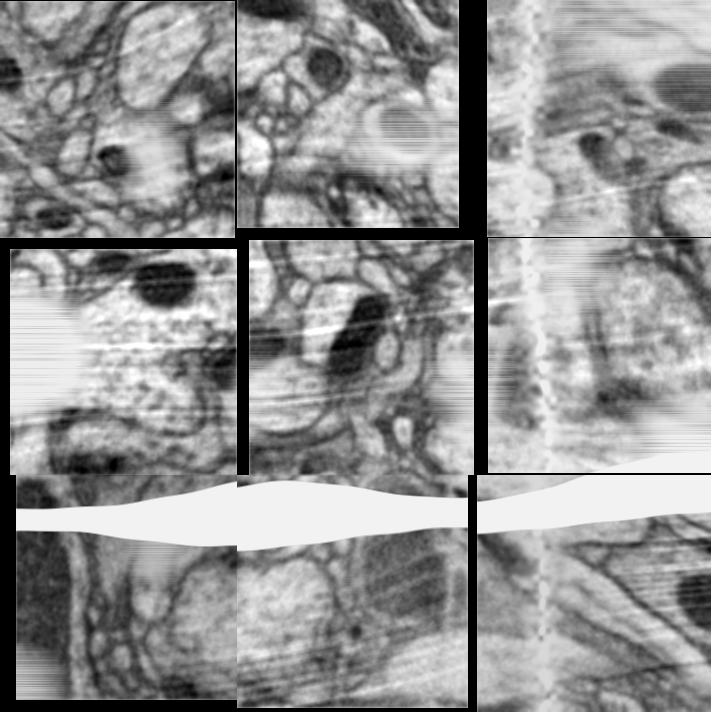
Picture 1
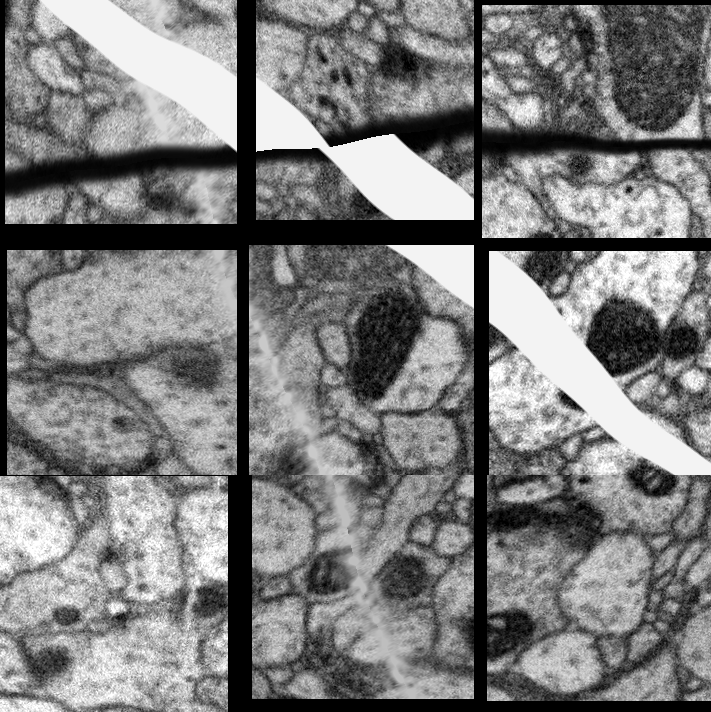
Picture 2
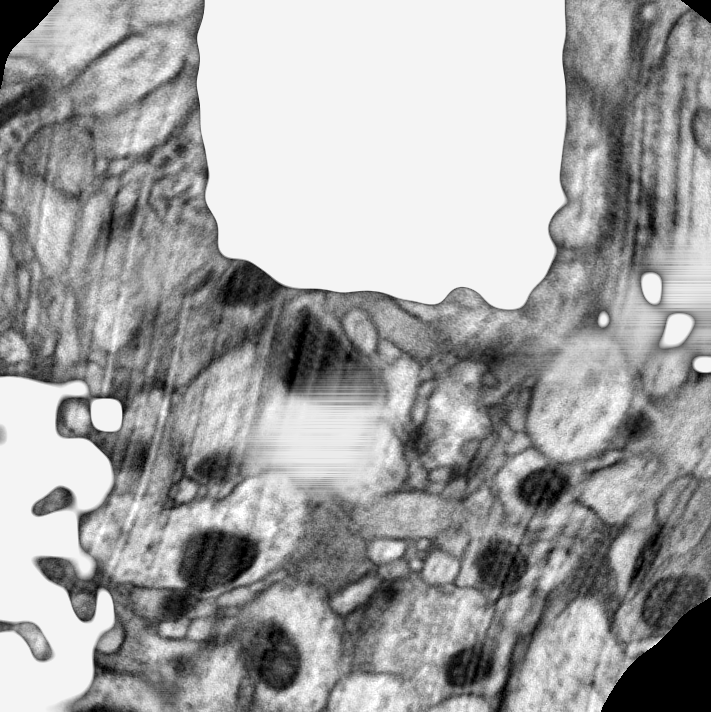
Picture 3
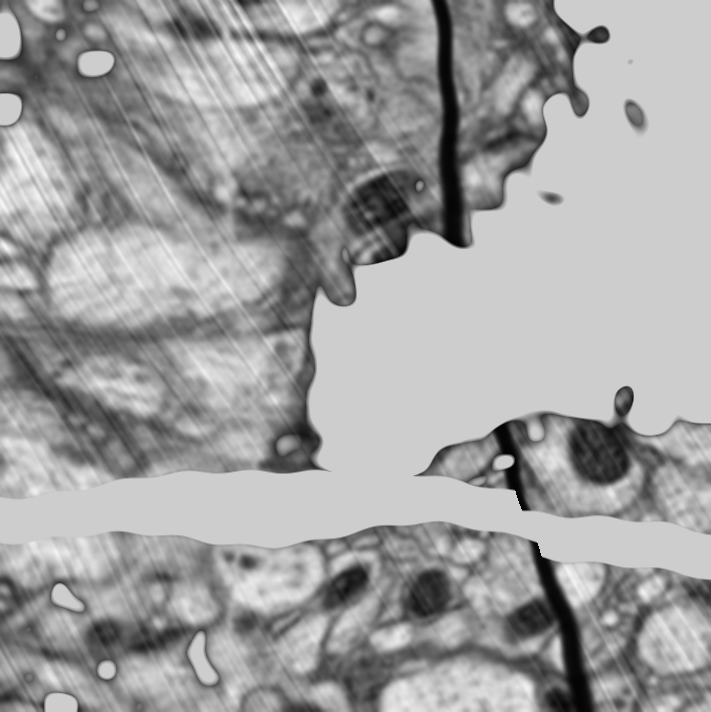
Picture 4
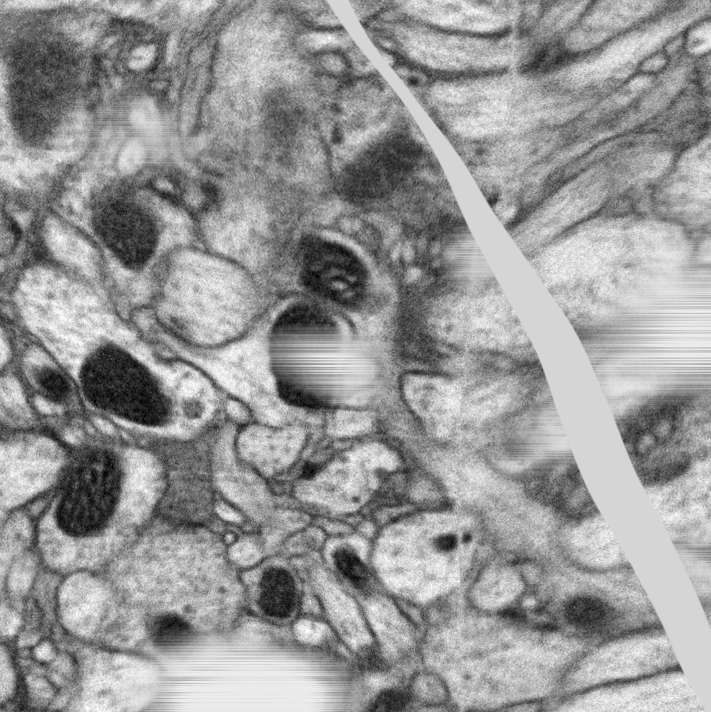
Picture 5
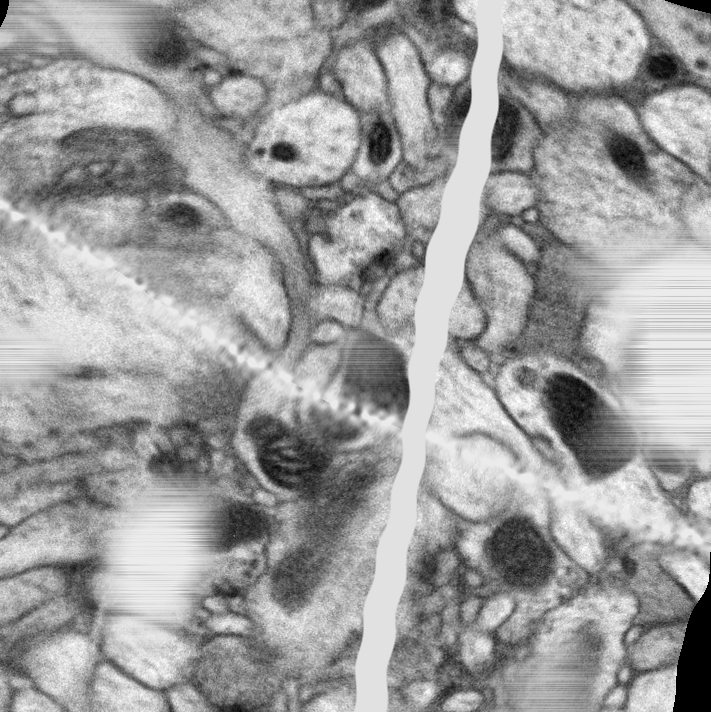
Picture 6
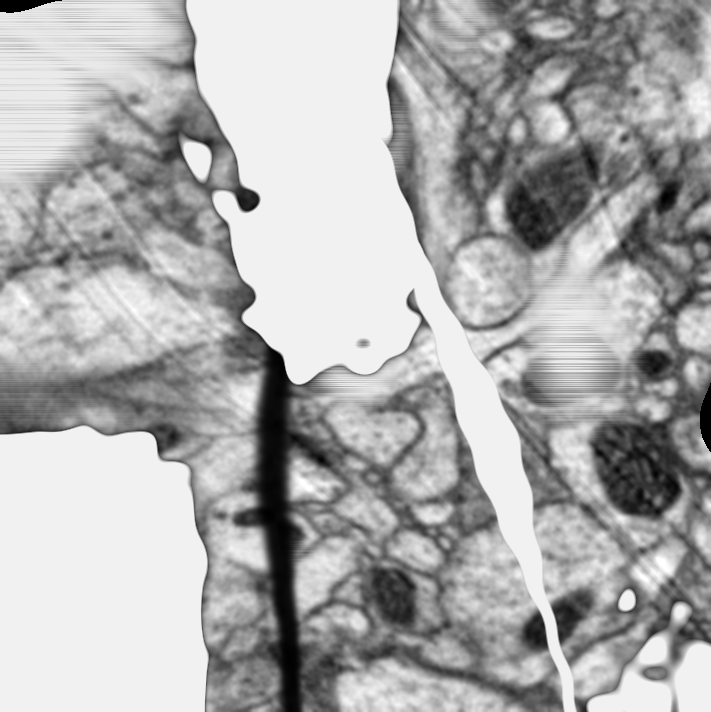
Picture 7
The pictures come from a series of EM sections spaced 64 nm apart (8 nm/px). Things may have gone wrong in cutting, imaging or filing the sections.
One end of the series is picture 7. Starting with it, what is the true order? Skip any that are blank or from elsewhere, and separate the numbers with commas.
7, 6, 5, 4, 3, 2, 1

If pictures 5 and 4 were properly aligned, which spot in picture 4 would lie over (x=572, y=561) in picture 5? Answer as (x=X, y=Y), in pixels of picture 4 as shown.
(x=120, y=576)

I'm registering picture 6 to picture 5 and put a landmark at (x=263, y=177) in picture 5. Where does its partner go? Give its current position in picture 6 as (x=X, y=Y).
(x=334, y=548)

